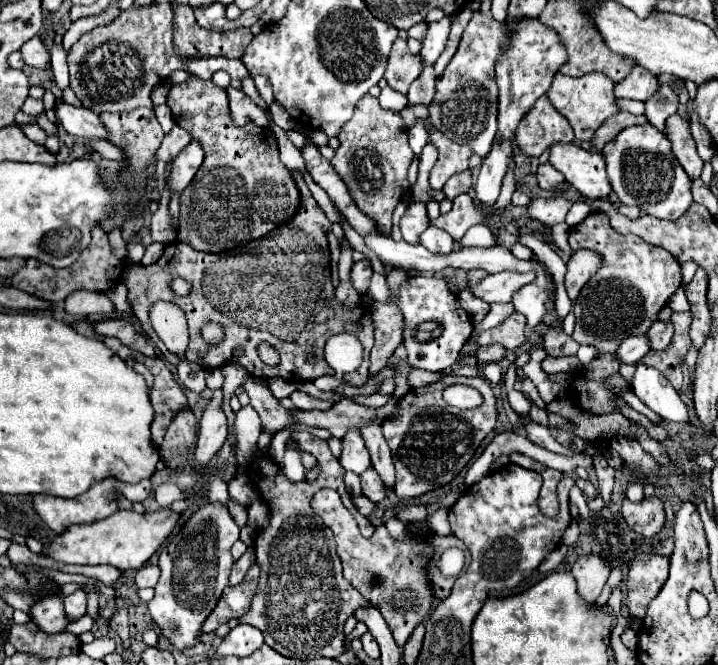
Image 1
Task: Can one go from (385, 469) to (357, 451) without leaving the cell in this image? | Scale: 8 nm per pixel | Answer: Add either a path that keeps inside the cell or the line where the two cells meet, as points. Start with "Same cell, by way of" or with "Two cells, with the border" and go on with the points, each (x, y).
Two cells, with the border (359, 429), (360, 433), (362, 434), (362, 439), (364, 439), (365, 444), (367, 445), (371, 457), (372, 466)

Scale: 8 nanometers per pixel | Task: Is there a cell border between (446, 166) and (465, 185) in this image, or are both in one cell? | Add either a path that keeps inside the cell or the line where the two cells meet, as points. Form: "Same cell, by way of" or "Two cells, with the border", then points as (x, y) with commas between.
Two cells, with the border (442, 190), (446, 181), (452, 175), (461, 173), (469, 168)

